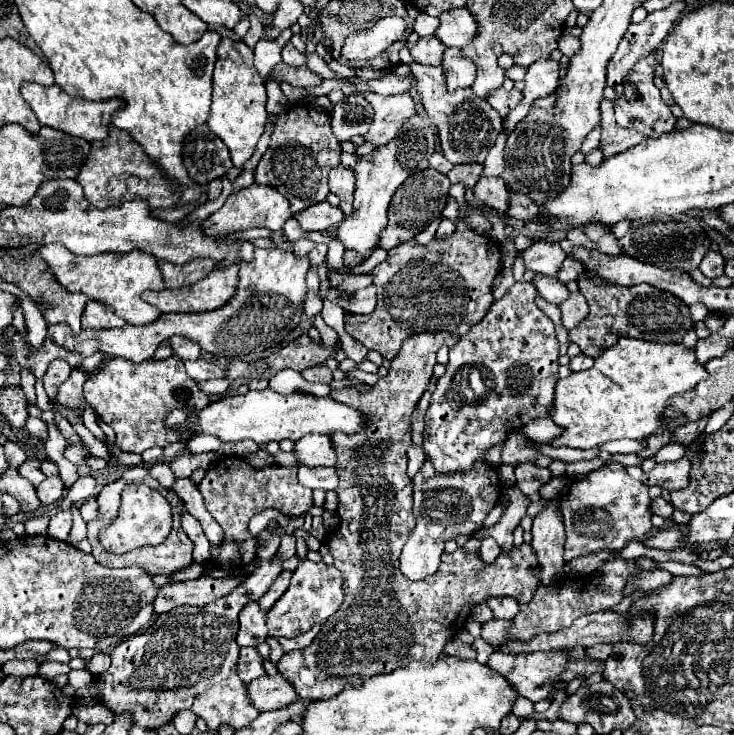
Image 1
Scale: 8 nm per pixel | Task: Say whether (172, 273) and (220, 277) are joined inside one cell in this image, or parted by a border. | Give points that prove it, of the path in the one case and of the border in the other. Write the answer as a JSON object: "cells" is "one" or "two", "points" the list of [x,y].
{"cells":"two","points":[[165,288],[177,289],[196,284],[205,276],[208,276],[209,272],[216,267]]}

